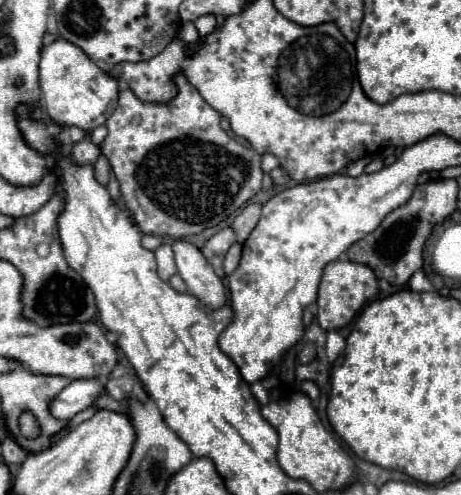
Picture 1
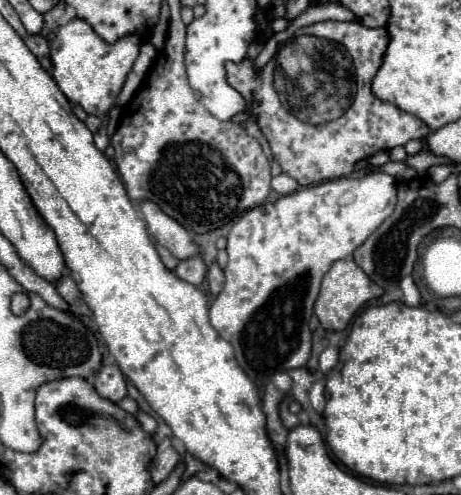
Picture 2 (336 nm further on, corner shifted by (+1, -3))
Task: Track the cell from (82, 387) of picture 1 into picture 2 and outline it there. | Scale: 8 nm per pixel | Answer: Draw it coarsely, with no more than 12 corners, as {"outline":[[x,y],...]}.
{"outline":[[103,365],[93,385],[101,397],[119,403],[127,395],[117,365]]}

